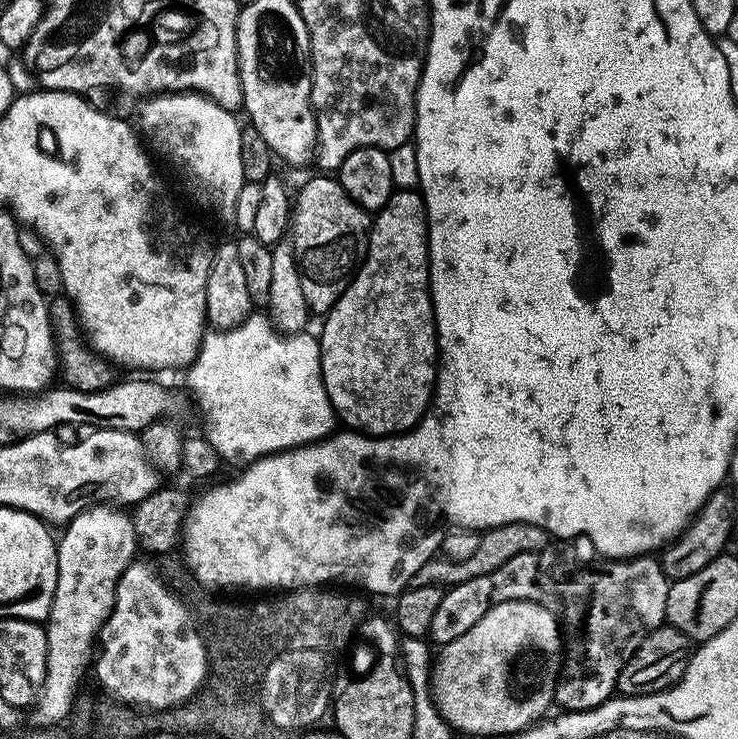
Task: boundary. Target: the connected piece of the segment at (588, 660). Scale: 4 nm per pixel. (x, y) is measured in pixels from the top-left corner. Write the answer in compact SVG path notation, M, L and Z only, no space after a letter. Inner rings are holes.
M655 555L612 558L604 562L600 572L602 575L608 576L609 580L609 584L601 590L600 597L596 600L596 608L600 611L600 616L584 616L583 610L576 608L576 604L572 600L564 600L560 604L564 613L559 613L558 623L562 633L562 644L566 649L566 659L560 670L560 681L556 684L555 703L561 704L561 709L570 712L585 712L613 699L620 683L622 670L630 662L630 658L646 642L646 638L651 632L665 627L668 619L666 598L670 581L664 573L663 563Z

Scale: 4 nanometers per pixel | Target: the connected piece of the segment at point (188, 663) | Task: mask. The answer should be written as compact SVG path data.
M140 563L129 564L122 574L112 612L100 627L98 640L106 640L114 648L116 642L110 642L112 638L128 636L120 646L126 648L122 660L128 660L128 670L132 670L132 692L146 692L134 694L137 709L175 708L177 704L187 704L204 687L208 678L208 649L183 602L160 581L150 565Z

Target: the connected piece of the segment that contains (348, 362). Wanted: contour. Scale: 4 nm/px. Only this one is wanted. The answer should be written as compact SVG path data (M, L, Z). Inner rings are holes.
M396 190L392 197L375 213L368 234L368 253L362 257L362 263L355 269L346 290L338 298L338 302L323 317L324 329L318 332L320 341L320 361L322 362L322 382L326 386L326 394L332 403L337 417L344 420L349 429L365 436L395 436L409 432L420 423L427 412L436 390L436 374L438 371L438 349L436 346L436 319L432 309L432 294L428 287L428 215L424 209L424 198L416 190Z

